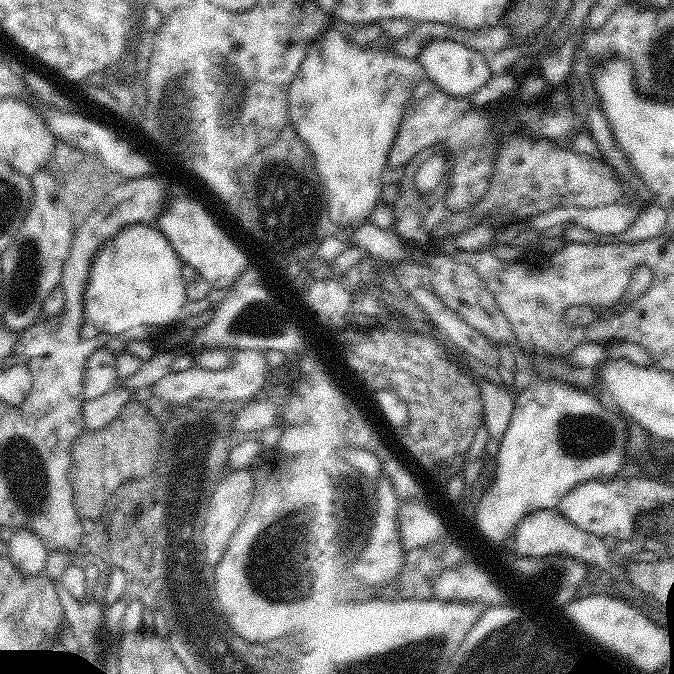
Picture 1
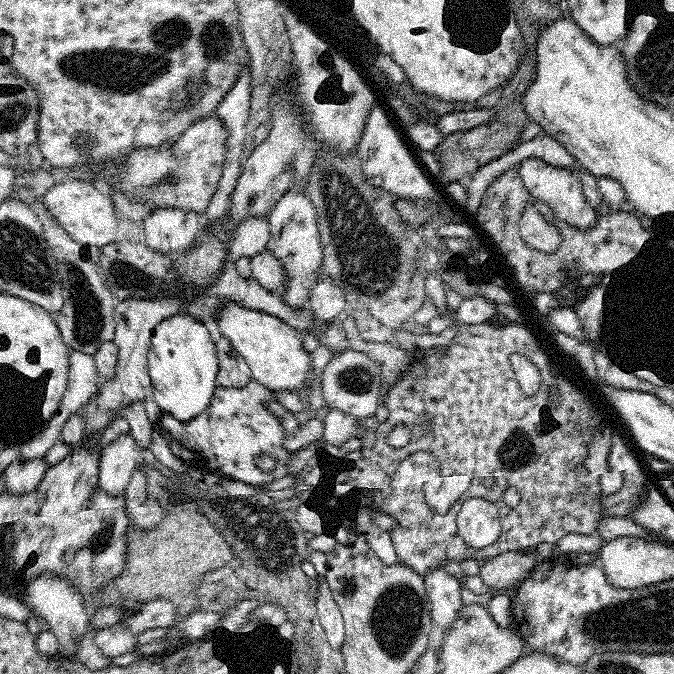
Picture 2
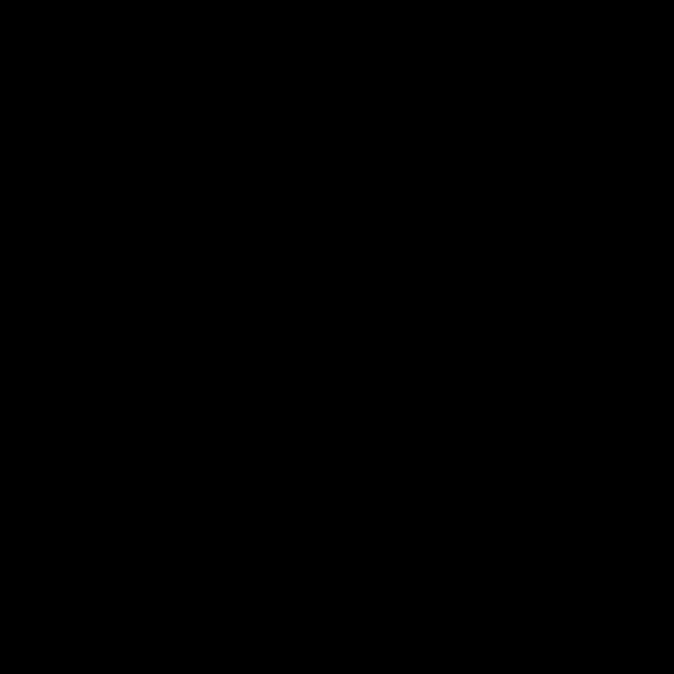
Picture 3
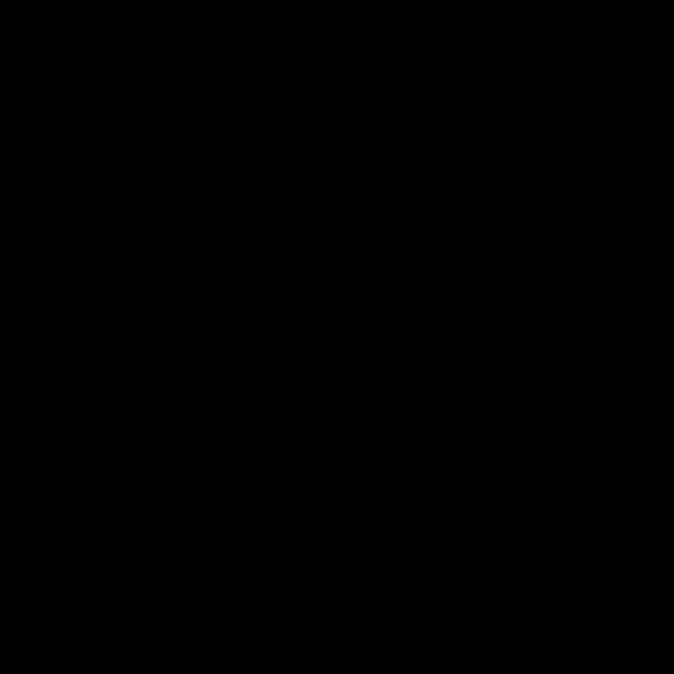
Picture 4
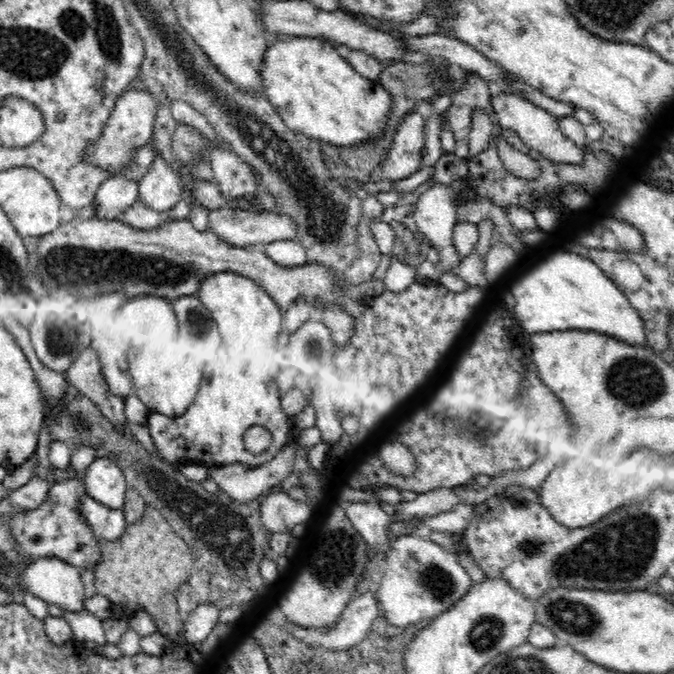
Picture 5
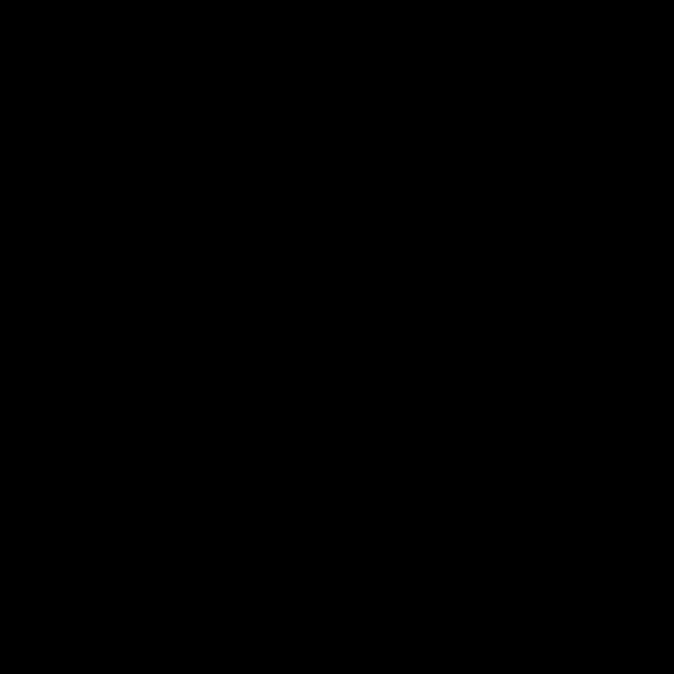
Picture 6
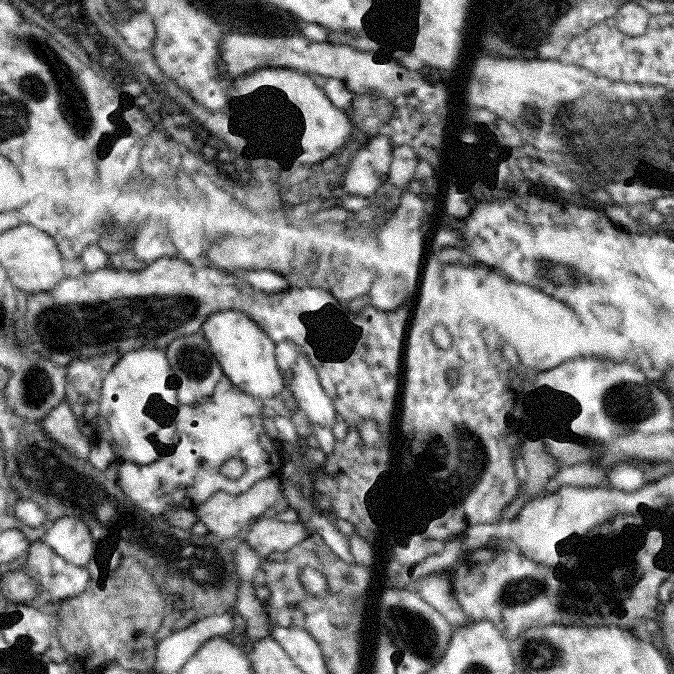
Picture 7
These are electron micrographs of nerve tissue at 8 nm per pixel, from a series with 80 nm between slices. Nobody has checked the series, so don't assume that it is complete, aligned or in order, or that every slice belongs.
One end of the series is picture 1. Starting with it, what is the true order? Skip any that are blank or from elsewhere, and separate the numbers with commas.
1, 2, 5, 7

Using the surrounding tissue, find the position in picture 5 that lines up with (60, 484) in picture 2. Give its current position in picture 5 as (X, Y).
(61, 499)

